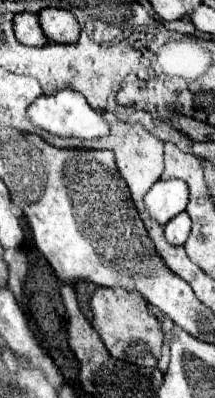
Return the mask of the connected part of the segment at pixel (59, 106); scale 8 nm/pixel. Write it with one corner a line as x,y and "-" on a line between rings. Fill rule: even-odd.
70,88
58,90
56,94
50,94
50,96
38,96
38,98
30,104
28,116
30,116
30,120
32,120
36,126
46,128
48,132
52,132
52,134
56,134
56,136
100,138
100,136
106,136
106,134
110,132
110,128
106,126
102,114
100,114
98,110
94,110
80,92
70,90

